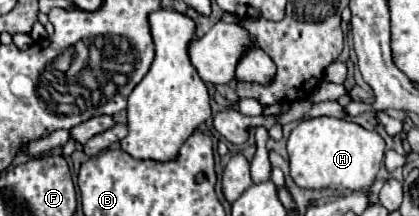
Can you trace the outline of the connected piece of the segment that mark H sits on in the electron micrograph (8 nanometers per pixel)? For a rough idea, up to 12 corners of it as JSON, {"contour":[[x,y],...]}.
{"contour":[[308,118],[288,138],[302,188],[368,190],[378,132]]}

